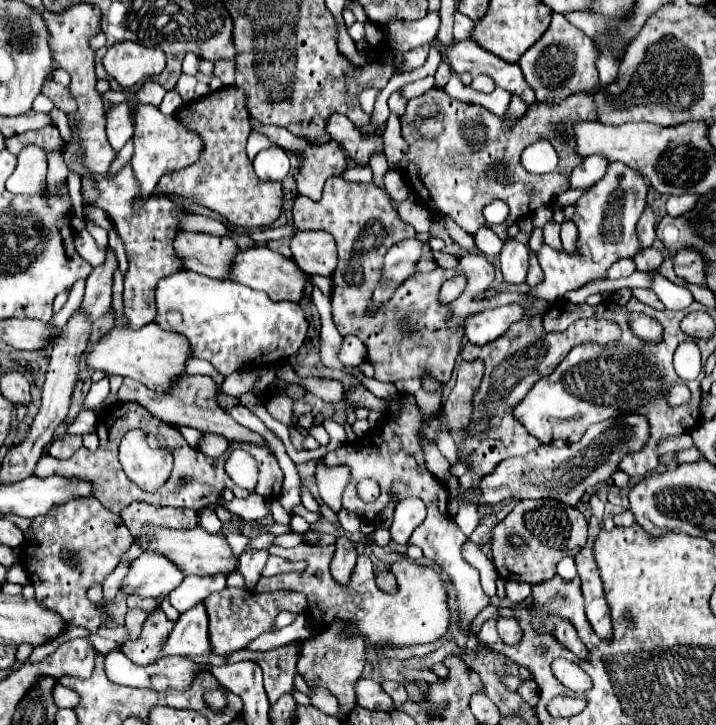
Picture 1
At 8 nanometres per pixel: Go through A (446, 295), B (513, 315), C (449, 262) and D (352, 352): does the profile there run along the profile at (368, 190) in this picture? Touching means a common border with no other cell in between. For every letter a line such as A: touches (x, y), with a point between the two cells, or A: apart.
A: touches (448, 280)
B: touches (464, 322)
C: touches (451, 268)
D: touches (359, 340)

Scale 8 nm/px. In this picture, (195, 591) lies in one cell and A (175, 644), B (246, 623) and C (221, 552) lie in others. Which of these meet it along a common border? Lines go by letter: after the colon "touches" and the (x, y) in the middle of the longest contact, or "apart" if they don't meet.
A: touches (191, 607)
B: touches (214, 592)
C: touches (207, 575)

